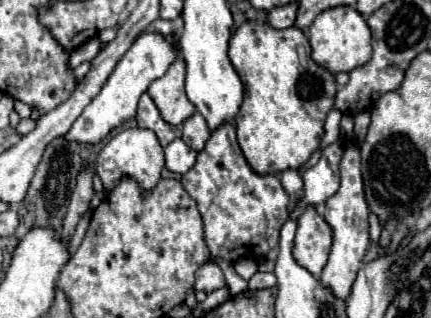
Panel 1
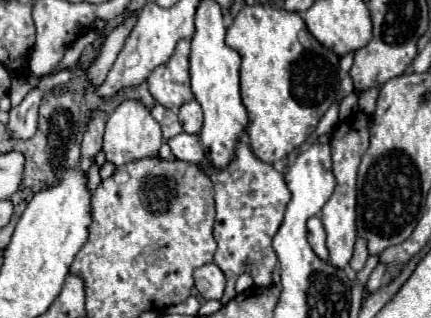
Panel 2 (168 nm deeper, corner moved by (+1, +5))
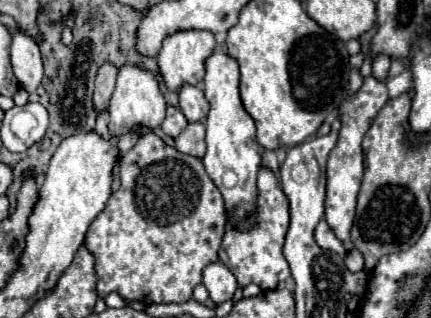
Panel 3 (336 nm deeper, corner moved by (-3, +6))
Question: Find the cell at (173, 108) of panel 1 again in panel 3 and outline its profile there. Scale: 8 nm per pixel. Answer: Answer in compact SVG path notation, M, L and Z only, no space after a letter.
M186 30L168 36L158 54L158 70L168 90L178 92L184 84L202 86L204 58L214 48L214 34L204 30Z

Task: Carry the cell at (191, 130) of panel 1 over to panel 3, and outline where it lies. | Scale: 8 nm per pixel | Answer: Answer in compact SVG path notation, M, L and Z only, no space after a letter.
M182 86L180 110L188 122L204 122L208 114L208 102L204 98L204 92L196 86Z

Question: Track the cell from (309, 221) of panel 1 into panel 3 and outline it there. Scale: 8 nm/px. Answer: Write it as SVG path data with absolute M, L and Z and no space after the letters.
M324 220L318 222L318 226L316 226L316 230L314 230L314 240L316 240L316 244L318 244L320 248L330 250L330 252L336 252L336 254L342 256L342 258L346 256L346 248L344 248L344 244L332 234L330 226L328 226Z

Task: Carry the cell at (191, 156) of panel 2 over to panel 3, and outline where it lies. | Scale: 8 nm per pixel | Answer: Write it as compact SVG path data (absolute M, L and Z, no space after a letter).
M196 122L196 124L188 124L184 128L184 132L176 138L176 150L196 156L196 158L204 158L206 154L206 144L204 144L204 124Z

